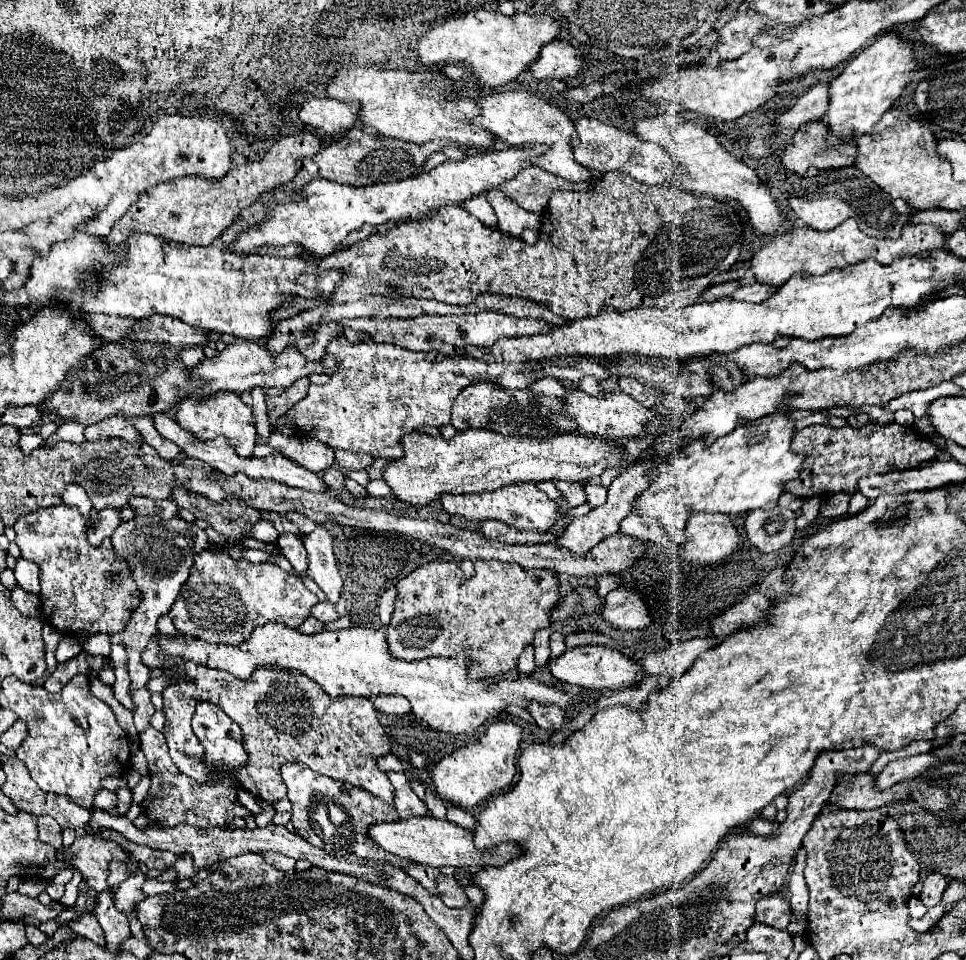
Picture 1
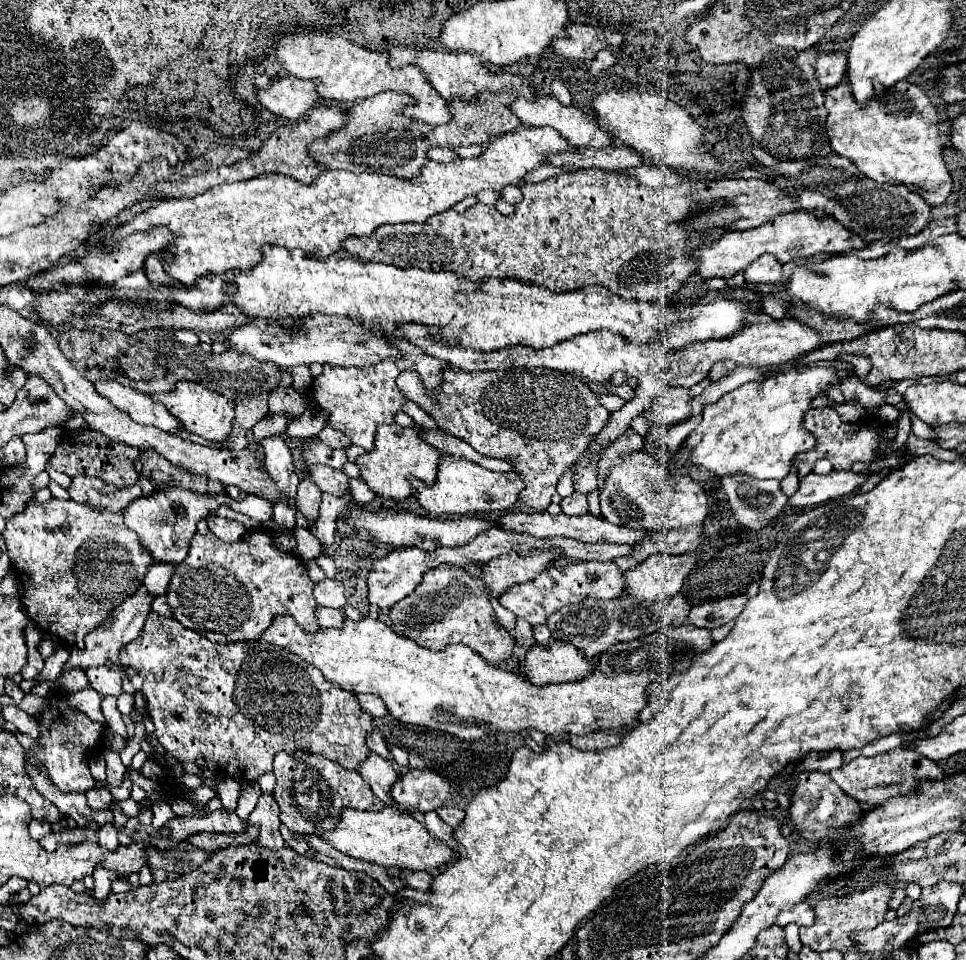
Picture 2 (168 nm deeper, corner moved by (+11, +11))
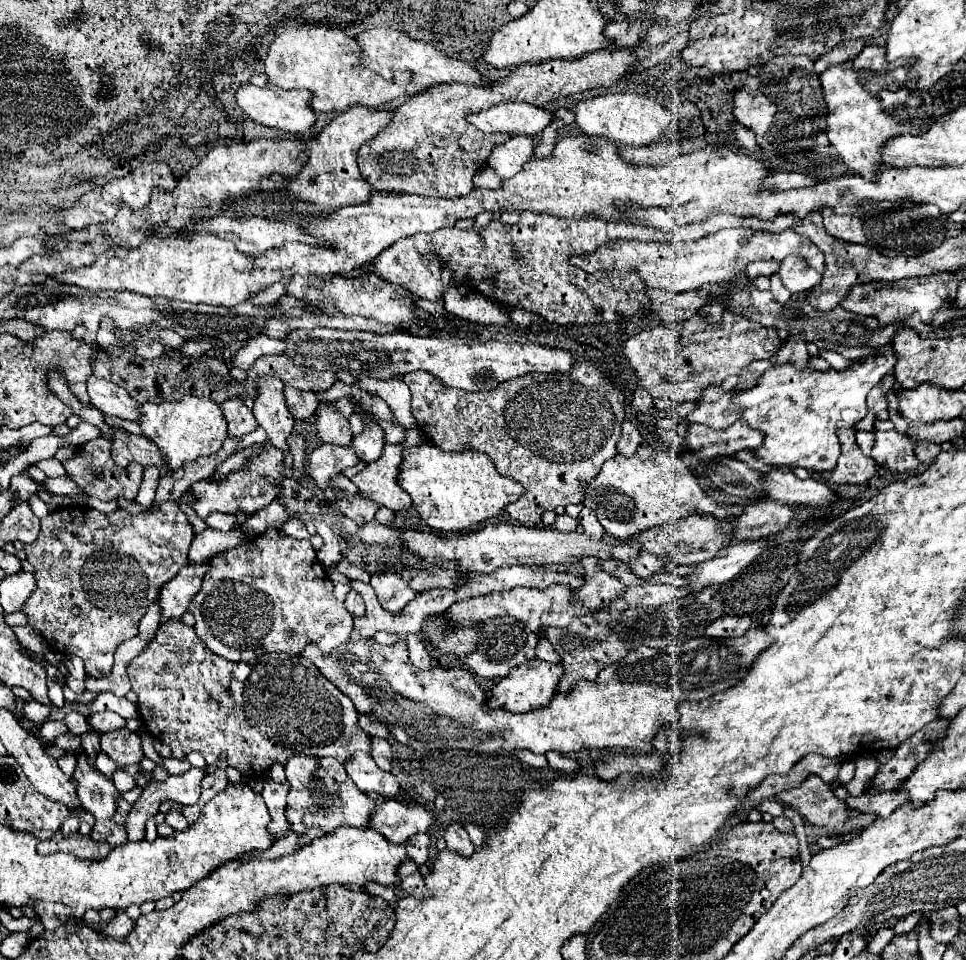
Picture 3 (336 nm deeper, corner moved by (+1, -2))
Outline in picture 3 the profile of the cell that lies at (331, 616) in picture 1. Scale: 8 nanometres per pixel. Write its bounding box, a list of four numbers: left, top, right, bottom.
[345,589,365,617]

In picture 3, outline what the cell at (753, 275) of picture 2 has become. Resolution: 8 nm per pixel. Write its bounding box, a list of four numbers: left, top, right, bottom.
[777,255,821,294]

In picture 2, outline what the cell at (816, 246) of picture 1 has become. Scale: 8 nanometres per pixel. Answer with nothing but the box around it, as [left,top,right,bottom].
[697,210,865,280]

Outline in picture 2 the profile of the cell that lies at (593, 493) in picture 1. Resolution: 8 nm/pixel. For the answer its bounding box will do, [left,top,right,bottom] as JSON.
[561,490,587,516]

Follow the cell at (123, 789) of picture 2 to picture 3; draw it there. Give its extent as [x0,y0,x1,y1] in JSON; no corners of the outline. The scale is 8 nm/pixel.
[71,755,117,821]

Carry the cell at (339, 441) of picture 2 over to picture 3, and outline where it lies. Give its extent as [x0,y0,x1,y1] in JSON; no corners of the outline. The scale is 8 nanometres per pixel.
[315,401,353,447]

